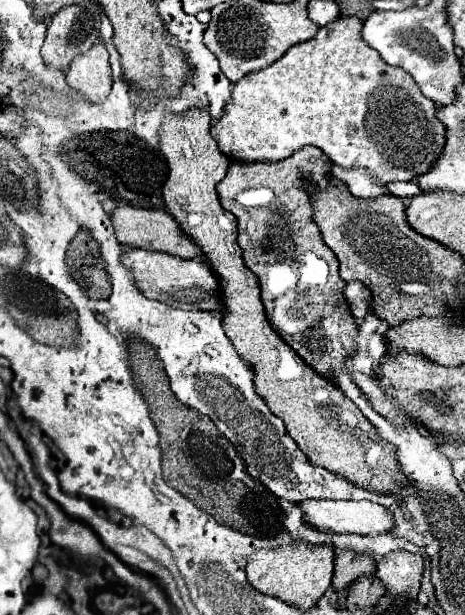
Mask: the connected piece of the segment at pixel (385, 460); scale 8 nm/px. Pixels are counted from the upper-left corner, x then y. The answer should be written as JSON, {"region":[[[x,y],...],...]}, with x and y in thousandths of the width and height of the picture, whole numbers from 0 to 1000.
{"region":[[[415,176],[415,182],[398,182],[398,189],[381,189],[363,179],[355,182],[342,211],[342,241],[363,267],[351,325],[359,345],[385,361],[394,377],[437,403],[441,420],[458,429],[458,439],[475,455],[475,468],[484,475],[484,543],[518,582],[544,595],[548,628],[570,657],[613,686],[617,702],[673,754],[742,774],[789,797],[854,800],[875,780],[858,767],[845,735],[849,728],[811,709],[794,683],[720,624],[686,611],[578,530],[557,478],[557,459],[527,433],[510,397],[510,358],[475,335],[467,319],[462,302],[484,289],[492,260],[488,254],[475,254],[449,208],[449,182],[432,182],[432,176]]]}

